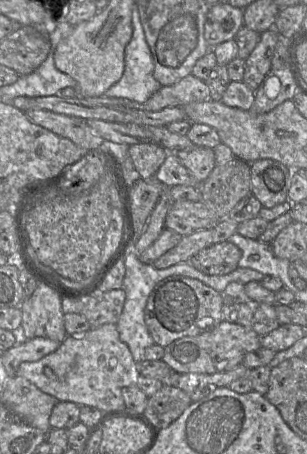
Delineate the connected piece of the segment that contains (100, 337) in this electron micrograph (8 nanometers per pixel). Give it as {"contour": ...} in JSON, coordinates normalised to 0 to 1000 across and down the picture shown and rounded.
{"contour":[[[352,711],[257,740],[218,738],[176,775],[127,795],[65,802],[52,826],[85,833],[186,883],[283,892],[339,907],[414,899],[397,857],[443,848],[456,826],[446,802],[417,762],[391,749],[378,714]]]}

